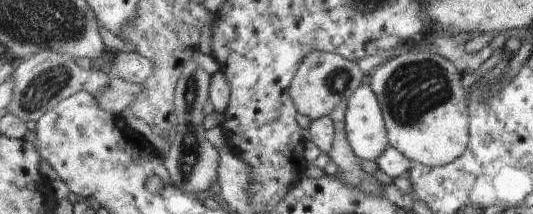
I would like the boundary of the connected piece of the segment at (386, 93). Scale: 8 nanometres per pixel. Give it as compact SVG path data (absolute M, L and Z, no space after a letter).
M407 50L376 67L368 81L382 105L390 146L430 167L441 168L463 156L470 144L470 108L461 80L458 66L432 51Z

